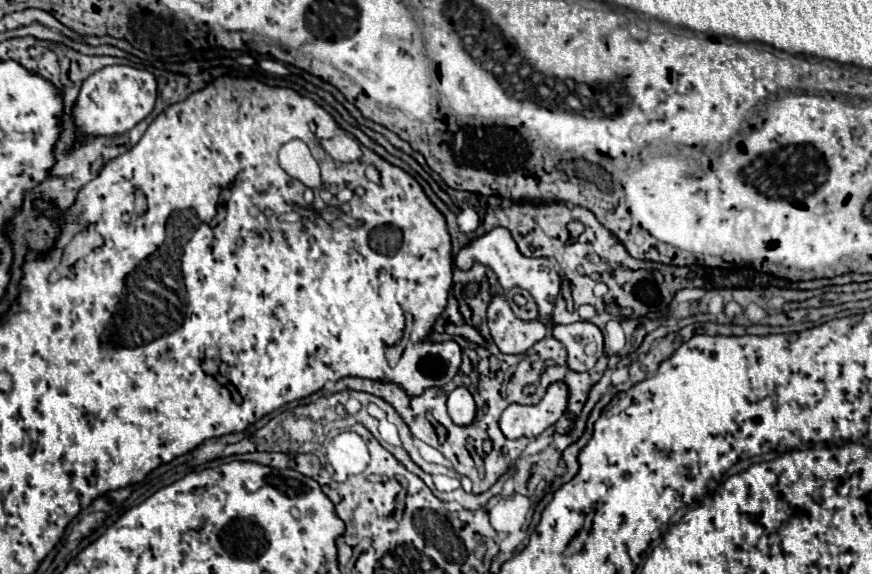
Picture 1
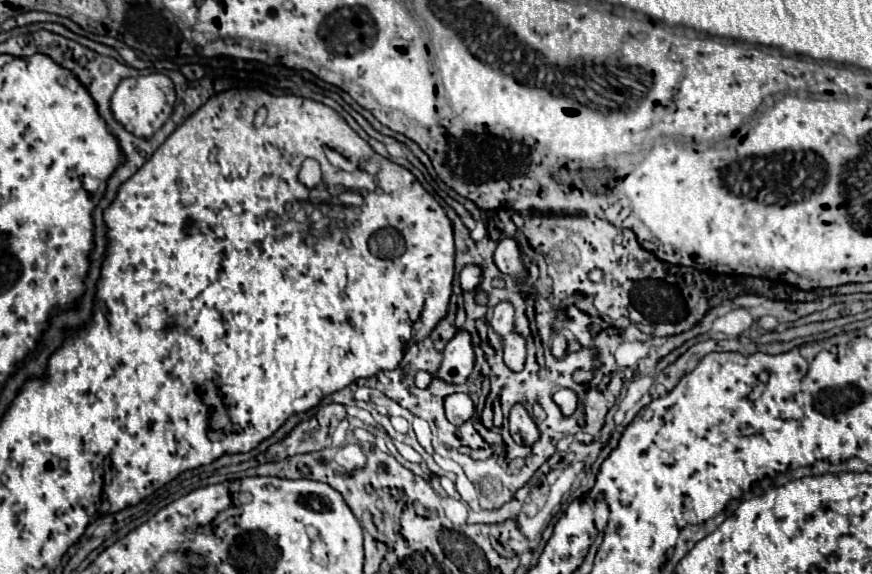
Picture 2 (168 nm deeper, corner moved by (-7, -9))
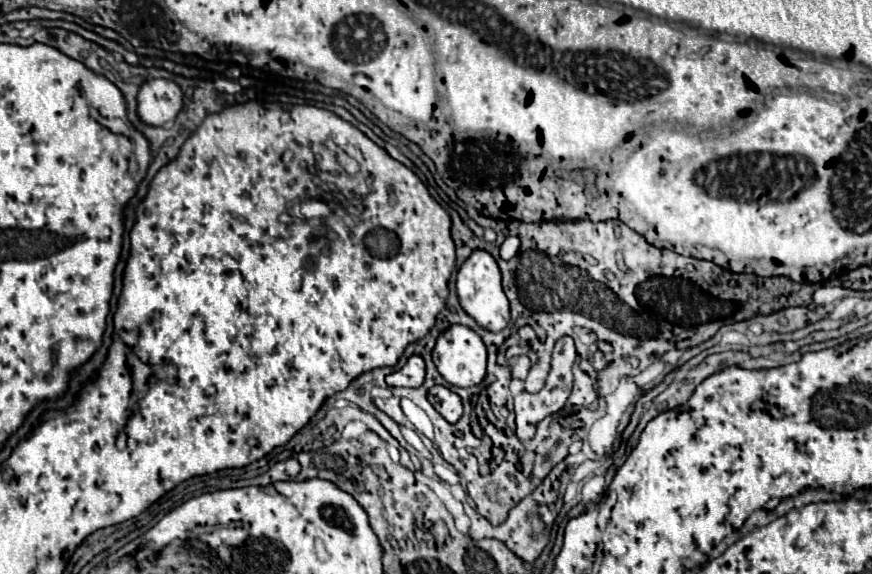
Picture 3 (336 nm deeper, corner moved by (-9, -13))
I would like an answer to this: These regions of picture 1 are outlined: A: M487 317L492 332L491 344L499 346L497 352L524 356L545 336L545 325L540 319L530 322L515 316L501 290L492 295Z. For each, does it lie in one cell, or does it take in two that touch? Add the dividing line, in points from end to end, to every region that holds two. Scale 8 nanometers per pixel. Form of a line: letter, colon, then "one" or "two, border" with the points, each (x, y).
A: one

